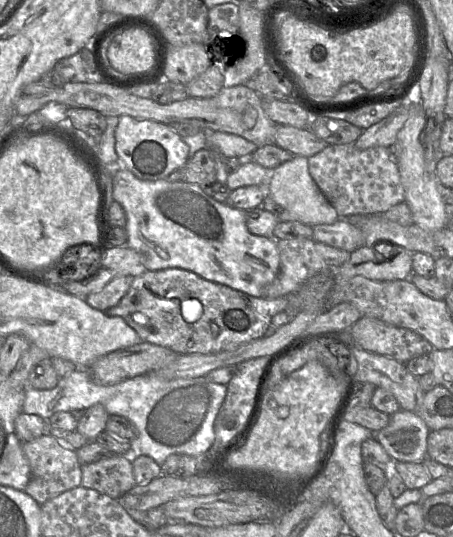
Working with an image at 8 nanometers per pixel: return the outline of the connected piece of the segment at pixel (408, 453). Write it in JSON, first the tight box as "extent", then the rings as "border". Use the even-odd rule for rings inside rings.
{"extent":[375,409,429,463],"border":[[[400,409],[390,415],[385,428],[375,432],[375,438],[393,459],[422,463],[427,458],[429,432],[416,411]]]}

